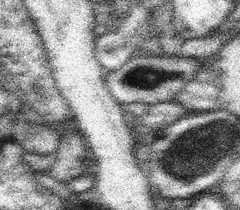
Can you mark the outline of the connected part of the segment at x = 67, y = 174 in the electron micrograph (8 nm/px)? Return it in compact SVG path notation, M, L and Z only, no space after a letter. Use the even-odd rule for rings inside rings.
M74 117L54 125L58 129L58 133L62 135L60 137L60 147L54 155L56 163L50 169L56 183L68 183L68 181L80 177L82 167L86 163L86 155L90 153L86 137L82 135L82 131L72 127L72 123L76 123Z

